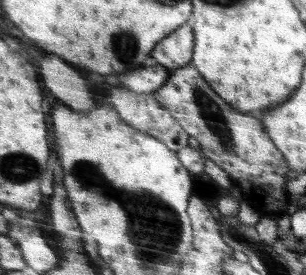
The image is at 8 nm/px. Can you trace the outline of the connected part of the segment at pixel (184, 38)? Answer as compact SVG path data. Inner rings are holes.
M184 24L182 28L177 28L172 35L157 43L153 57L156 64L176 70L191 62L195 45L196 36L192 26Z

